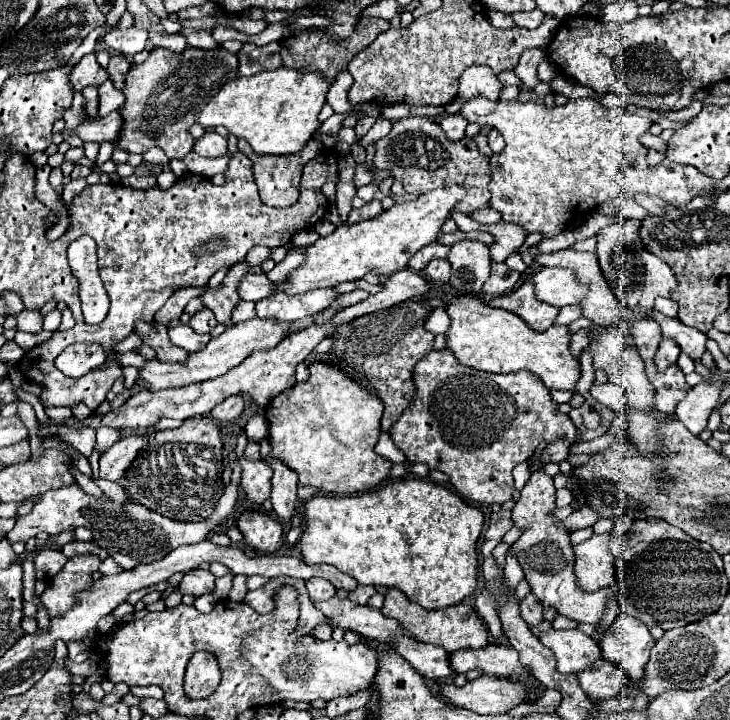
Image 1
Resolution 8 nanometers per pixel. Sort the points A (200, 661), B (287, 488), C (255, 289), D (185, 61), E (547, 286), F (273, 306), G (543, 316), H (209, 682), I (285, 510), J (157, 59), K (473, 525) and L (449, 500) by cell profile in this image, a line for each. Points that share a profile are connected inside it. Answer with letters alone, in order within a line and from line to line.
A H
B I
C
D J
E
F
G
K L

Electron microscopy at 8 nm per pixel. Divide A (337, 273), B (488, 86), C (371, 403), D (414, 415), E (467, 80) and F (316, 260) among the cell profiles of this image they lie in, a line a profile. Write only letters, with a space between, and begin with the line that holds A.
A F
B E
C
D

